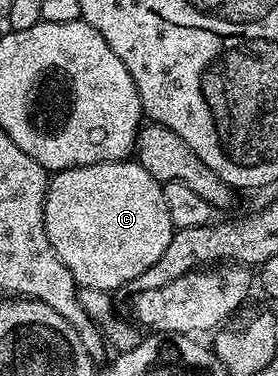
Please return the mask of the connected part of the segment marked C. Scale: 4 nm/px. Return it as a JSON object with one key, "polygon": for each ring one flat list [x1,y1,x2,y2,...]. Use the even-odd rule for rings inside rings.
{"polygon":[[137,161,85,165,57,171,50,176,43,206,45,233,49,233,49,241,57,257,65,261,79,287,115,293,118,287,126,288,133,277,141,277,141,273,145,273,145,269,149,269,149,265,155,264,161,253,165,253,176,227,170,221,163,186,149,177]]}

